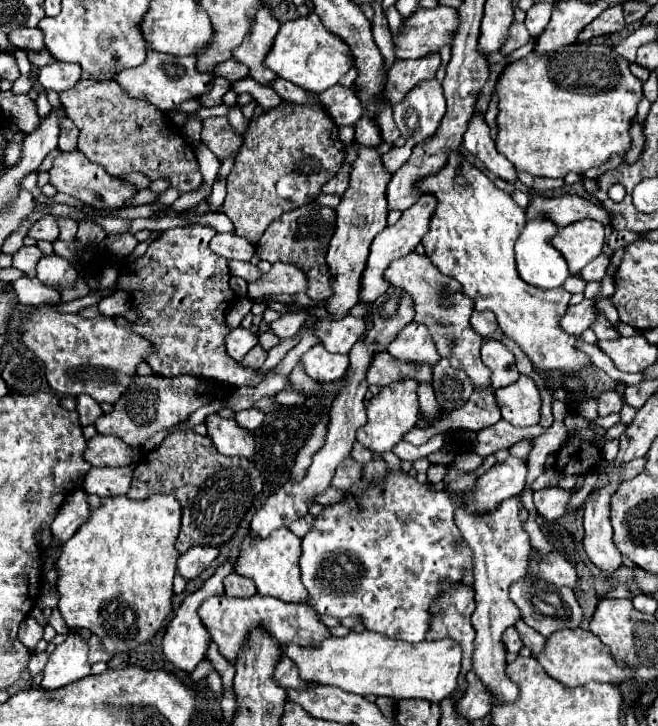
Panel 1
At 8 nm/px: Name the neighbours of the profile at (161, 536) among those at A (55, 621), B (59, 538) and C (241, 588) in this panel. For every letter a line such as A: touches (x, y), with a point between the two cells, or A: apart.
A: touches (63, 618)
B: touches (79, 528)
C: apart

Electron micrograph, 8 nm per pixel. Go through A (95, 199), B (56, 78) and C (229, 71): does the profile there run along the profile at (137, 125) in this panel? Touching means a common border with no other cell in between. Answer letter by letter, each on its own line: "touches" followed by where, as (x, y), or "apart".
A: touches (98, 164)
B: touches (69, 88)
C: apart

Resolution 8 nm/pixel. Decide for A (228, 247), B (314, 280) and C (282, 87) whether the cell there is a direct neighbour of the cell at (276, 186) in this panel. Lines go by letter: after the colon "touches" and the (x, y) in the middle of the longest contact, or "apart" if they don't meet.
A: touches (244, 238)
B: touches (279, 216)
C: touches (295, 100)

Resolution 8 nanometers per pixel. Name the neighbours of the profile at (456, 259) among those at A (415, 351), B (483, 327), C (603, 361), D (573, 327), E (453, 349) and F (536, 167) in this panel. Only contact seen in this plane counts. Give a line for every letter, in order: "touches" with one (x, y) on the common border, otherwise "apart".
A: apart
B: touches (492, 312)
C: touches (582, 351)
D: touches (562, 328)
E: touches (452, 278)
F: apart

